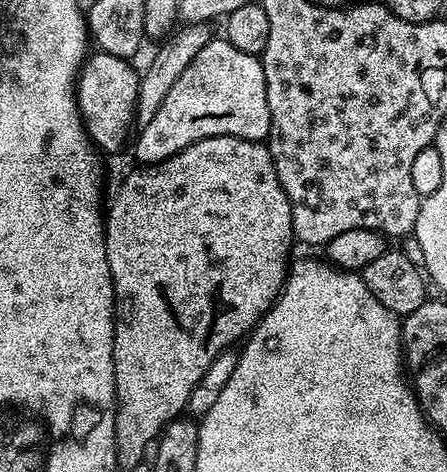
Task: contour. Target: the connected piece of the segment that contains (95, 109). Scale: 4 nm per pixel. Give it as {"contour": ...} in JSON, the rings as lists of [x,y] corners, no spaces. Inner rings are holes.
{"contour":[[[96,51],[90,55],[84,63],[77,81],[77,95],[79,97],[79,113],[83,116],[83,125],[91,138],[92,144],[100,153],[119,152],[123,147],[128,147],[133,136],[133,129],[137,124],[136,108],[139,102],[139,77],[135,72],[134,63],[131,60],[122,60],[108,52]]]}

